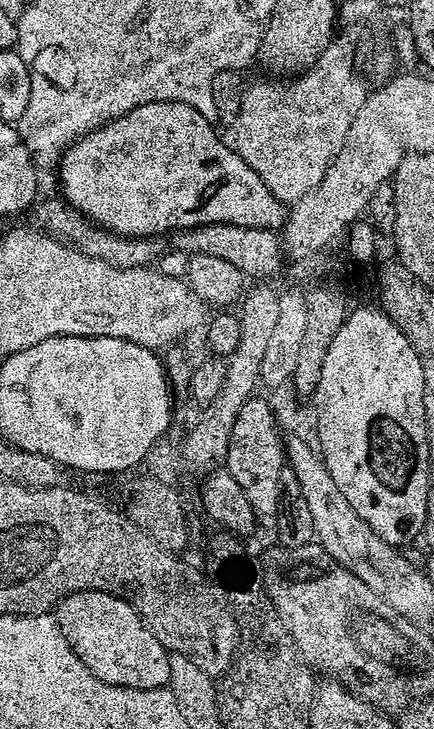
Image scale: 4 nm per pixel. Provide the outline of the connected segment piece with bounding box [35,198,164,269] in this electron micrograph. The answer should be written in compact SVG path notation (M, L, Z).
M60 198L48 200L44 205L42 204L35 209L35 212L37 211L37 222L35 221L35 223L42 226L43 231L47 232L49 236L55 236L56 239L64 241L66 244L73 245L79 252L90 258L114 266L115 269L151 267L163 255L164 249L161 246L163 243L155 237L134 239L130 236L115 235L113 232L101 228L100 225L93 224L88 217L83 216L80 211Z

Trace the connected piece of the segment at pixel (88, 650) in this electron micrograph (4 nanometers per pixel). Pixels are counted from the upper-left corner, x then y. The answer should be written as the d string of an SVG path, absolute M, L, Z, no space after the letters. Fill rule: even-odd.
M78 592L60 605L58 619L62 634L66 642L70 642L74 654L78 654L81 662L102 682L115 688L129 688L143 692L169 687L172 656L144 625L144 619L119 596L111 596L109 592Z

